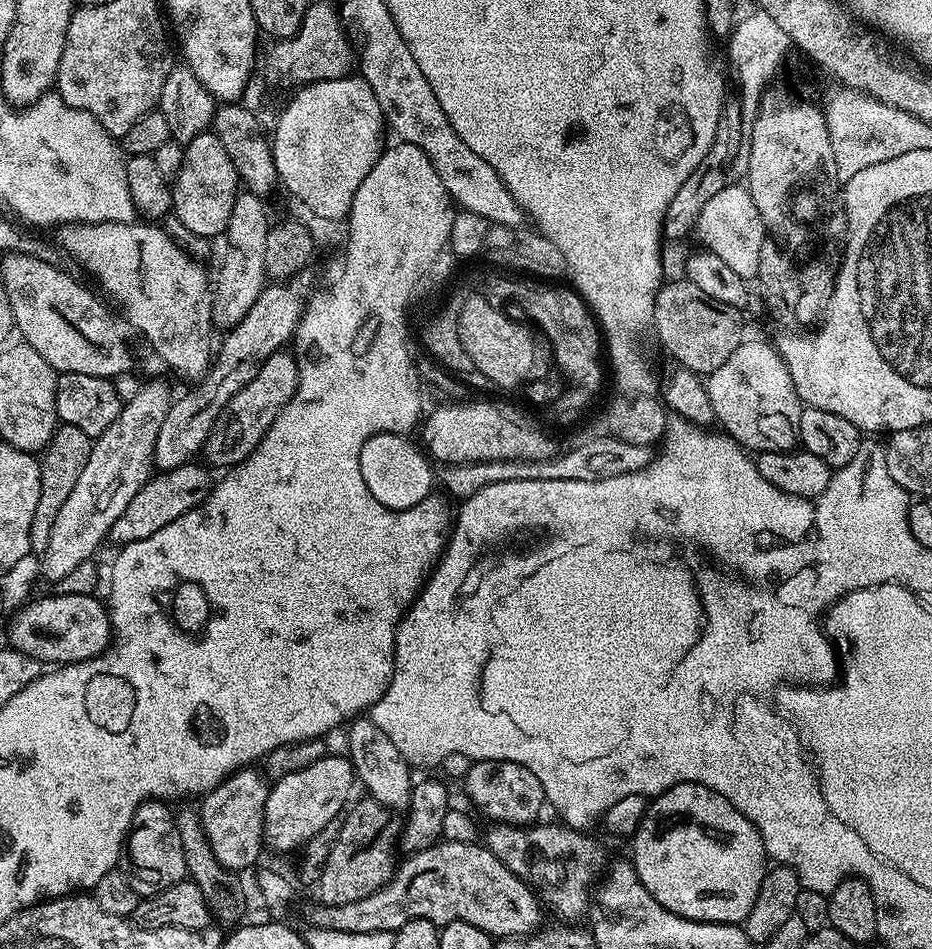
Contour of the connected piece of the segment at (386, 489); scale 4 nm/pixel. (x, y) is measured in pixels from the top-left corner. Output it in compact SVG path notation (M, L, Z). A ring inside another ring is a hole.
M383 432L368 438L359 451L359 469L362 470L363 481L375 500L388 509L410 509L431 495L432 484L436 482L427 455L407 440L401 433Z

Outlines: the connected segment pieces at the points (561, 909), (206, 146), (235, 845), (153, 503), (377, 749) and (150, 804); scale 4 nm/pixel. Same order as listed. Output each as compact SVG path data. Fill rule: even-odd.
M536 822L531 826L493 823L489 827L492 829L488 832L486 846L518 879L524 881L547 907L549 904L560 915L557 917L561 921L579 921L576 919L584 911L589 911L588 900L590 904L594 885L605 867L604 852L598 841L588 837L587 831L567 827L560 822L540 823Z
M211 130L198 134L184 144L182 170L178 170L172 189L172 212L192 236L220 236L228 230L230 210L234 210L236 193L241 191L240 176L230 162L230 154Z
M249 766L241 768L239 772L225 778L217 788L213 788L199 801L199 803L201 802L198 804L200 821L206 830L210 850L214 850L214 858L218 858L218 862L232 872L243 873L243 868L250 867L259 858L260 851L265 851L264 815L266 814L266 798L269 787L269 781L255 767Z
M189 462L169 472L157 471L149 476L142 490L138 490L138 494L130 498L130 506L122 510L118 522L114 522L111 539L116 539L117 545L123 546L135 540L150 538L150 534L158 534L162 526L170 526L170 522L182 518L187 512L198 507L214 487L213 477L208 477L209 469L204 468L199 468L196 462Z
M356 718L347 725L348 749L346 755L352 761L352 770L355 779L365 788L367 795L371 799L382 802L382 806L393 810L407 809L410 798L412 797L412 786L414 783L413 769L408 761L402 758L398 746L374 726L370 718Z
M147 800L136 808L132 824L126 837L127 875L139 896L155 896L164 892L172 884L182 882L187 877L186 854L182 854L182 838L178 834L173 809L165 801Z

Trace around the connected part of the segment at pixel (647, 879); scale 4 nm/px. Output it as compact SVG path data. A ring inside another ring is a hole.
M675 784L647 805L630 843L630 859L642 886L666 910L707 924L743 925L754 906L754 898L758 898L758 886L762 886L766 853L756 827L730 801L722 798L722 794L701 784Z

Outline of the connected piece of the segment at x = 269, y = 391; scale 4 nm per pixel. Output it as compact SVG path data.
M288 350L275 352L260 367L258 374L254 374L254 378L246 382L246 386L242 386L242 390L238 390L220 411L220 417L216 419L216 425L202 449L203 455L208 455L207 463L219 470L227 470L242 463L258 446L286 402L290 402L299 377L295 355Z

